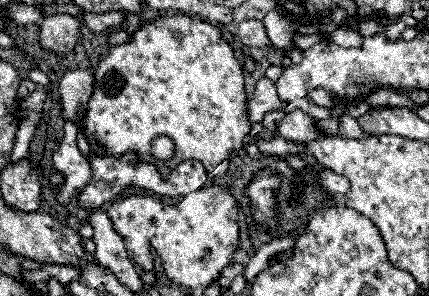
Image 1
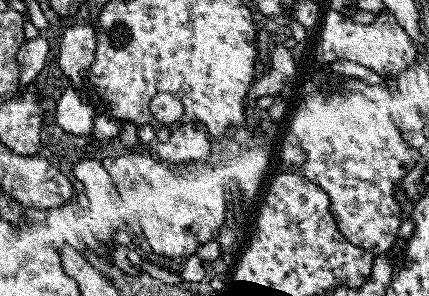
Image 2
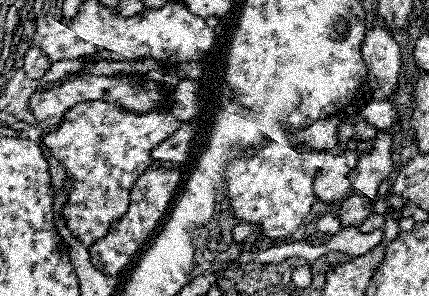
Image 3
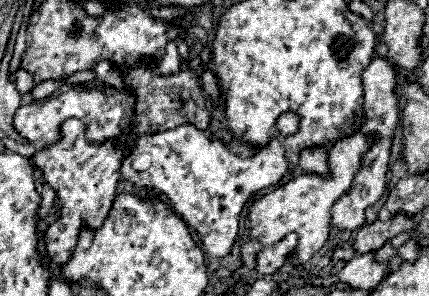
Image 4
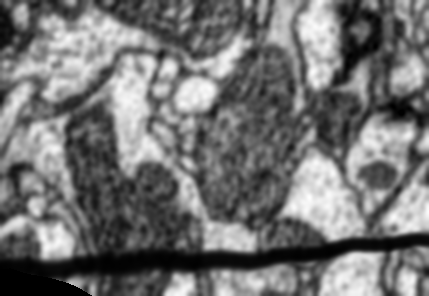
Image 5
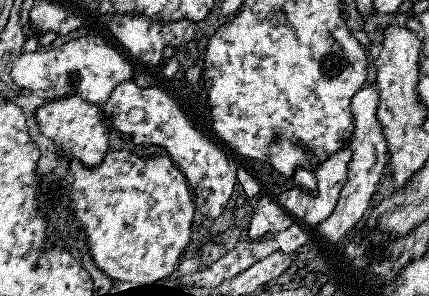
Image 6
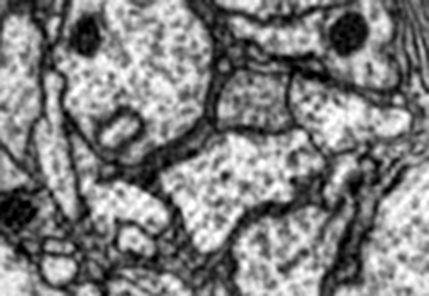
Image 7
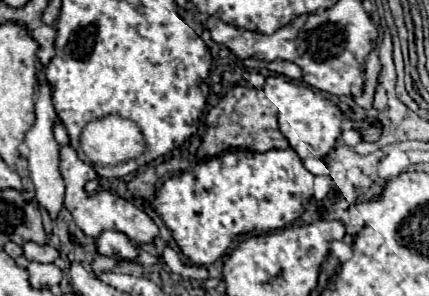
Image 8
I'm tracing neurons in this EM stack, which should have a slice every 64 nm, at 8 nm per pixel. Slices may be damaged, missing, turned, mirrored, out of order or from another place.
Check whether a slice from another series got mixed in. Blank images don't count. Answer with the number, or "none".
5

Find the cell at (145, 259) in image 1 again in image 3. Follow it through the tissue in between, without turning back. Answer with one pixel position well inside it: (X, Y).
(331, 184)

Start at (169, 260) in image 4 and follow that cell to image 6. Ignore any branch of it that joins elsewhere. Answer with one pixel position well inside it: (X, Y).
(142, 221)

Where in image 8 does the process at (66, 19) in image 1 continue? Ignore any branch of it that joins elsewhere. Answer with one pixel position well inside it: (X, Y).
(9, 91)

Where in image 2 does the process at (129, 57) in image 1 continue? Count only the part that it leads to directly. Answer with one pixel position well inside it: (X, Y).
(183, 34)

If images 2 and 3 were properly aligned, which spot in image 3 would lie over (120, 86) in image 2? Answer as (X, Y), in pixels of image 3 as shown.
(336, 82)

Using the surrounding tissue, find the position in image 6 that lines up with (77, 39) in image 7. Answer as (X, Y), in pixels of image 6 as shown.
(342, 61)

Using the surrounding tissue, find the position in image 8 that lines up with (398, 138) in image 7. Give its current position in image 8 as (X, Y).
(373, 146)

